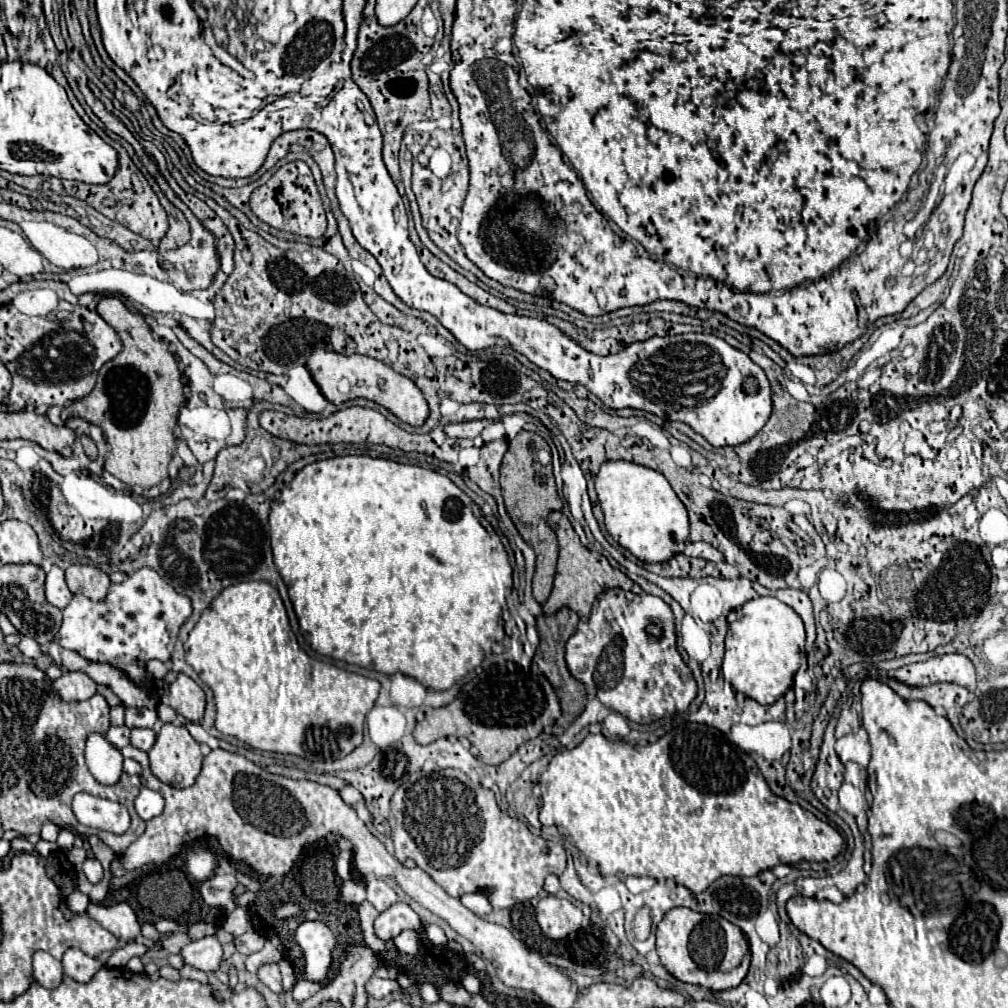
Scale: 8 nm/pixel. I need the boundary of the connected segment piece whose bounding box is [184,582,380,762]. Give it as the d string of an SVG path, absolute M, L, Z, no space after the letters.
M240 582L228 586L202 612L186 644L186 662L210 686L216 700L216 728L236 736L252 748L296 754L312 762L328 762L350 754L362 744L362 724L374 706L380 682L342 670L330 662L310 658L296 642L278 590L268 582Z

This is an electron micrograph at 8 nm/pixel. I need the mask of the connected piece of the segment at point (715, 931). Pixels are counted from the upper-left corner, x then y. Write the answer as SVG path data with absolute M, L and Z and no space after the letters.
M672 908L656 930L656 948L664 968L678 980L710 990L730 990L738 986L750 966L748 940L742 930L722 916L698 914L688 908Z

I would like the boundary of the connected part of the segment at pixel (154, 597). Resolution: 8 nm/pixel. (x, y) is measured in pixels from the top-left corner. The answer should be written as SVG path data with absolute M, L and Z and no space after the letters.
M140 568L136 570L132 576L128 576L124 582L120 584L112 584L106 598L100 602L94 602L82 594L74 594L72 602L64 608L64 620L62 626L56 634L56 642L62 648L74 650L78 652L82 658L90 660L90 662L102 662L102 664L110 664L114 668L118 668L120 672L124 672L136 686L144 688L144 690L152 690L148 688L152 684L152 674L140 666L140 660L160 660L160 662L168 662L170 654L174 650L176 638L178 638L178 630L180 626L188 620L188 616L192 614L192 602L190 598L186 598L184 594L178 594L164 578L160 578L160 574L156 570Z

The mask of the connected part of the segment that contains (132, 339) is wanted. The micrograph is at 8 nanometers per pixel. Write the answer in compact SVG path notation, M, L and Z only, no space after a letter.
M104 296L96 312L118 332L122 350L102 366L94 390L86 398L74 402L74 410L80 418L102 428L110 446L104 470L130 486L150 488L168 476L166 468L176 450L176 436L172 430L178 410L184 404L180 370L174 356L168 352L168 344L164 340L154 340L144 316L130 312L122 300Z

